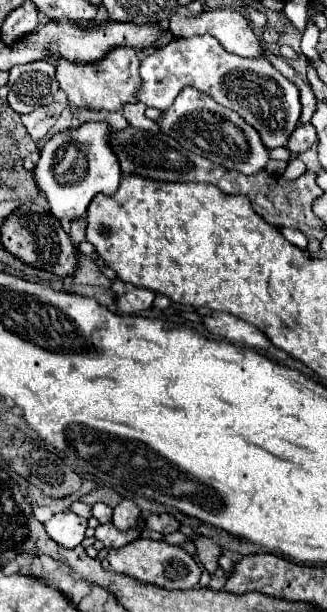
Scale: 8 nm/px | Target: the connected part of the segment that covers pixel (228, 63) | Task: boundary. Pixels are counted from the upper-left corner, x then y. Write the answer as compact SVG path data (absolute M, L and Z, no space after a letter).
M209 35L173 39L165 47L155 49L153 55L145 57L139 67L141 87L137 89L137 101L155 109L167 109L179 91L187 85L207 93L219 105L237 111L257 133L261 135L267 149L285 147L289 135L295 131L301 115L299 89L293 81L283 77L267 59L255 57L245 59L227 53L217 39Z

